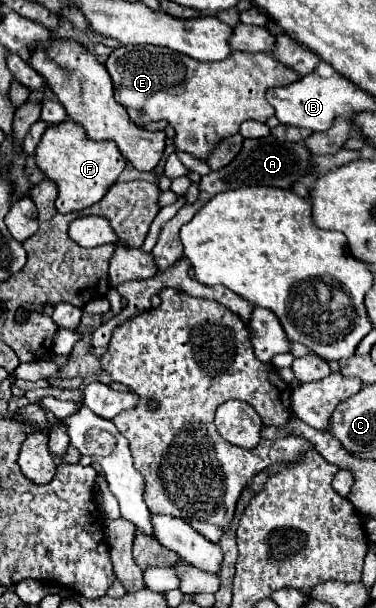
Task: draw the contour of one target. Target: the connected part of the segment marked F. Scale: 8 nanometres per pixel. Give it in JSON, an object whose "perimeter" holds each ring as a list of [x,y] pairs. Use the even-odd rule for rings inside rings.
{"perimeter":[[[67,120],[61,124],[51,124],[37,150],[35,150],[37,168],[45,174],[45,178],[57,184],[57,200],[55,208],[61,214],[81,212],[103,198],[111,184],[115,184],[117,176],[125,168],[125,158],[117,150],[115,142],[95,142],[91,140],[79,122]]]}

